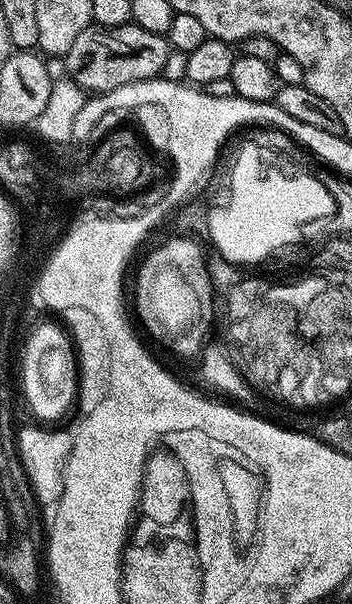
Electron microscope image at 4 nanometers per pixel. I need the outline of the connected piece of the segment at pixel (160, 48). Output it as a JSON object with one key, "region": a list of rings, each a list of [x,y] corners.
{"region":[[[131,23],[113,29],[89,27],[74,39],[74,47],[66,54],[67,76],[81,89],[92,95],[101,95],[126,87],[126,83],[138,83],[160,77],[166,67],[170,52],[165,35],[153,35]]]}

